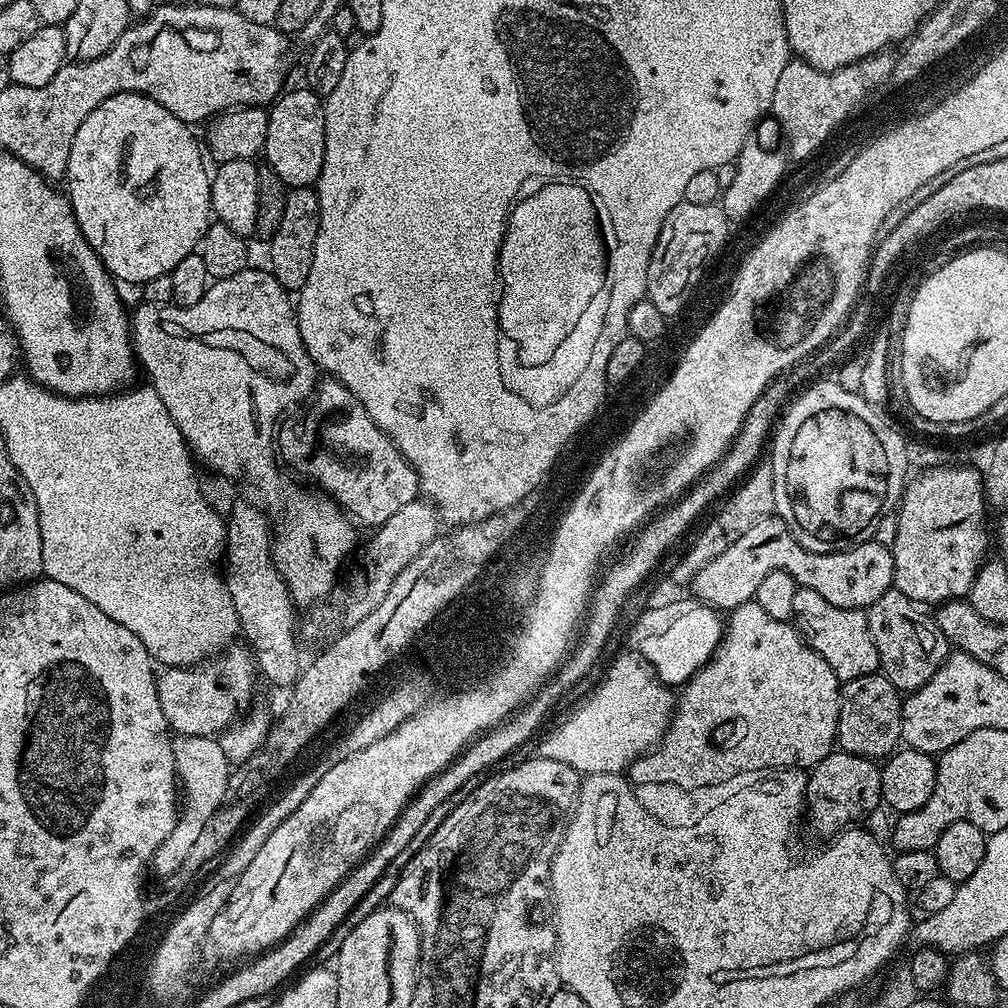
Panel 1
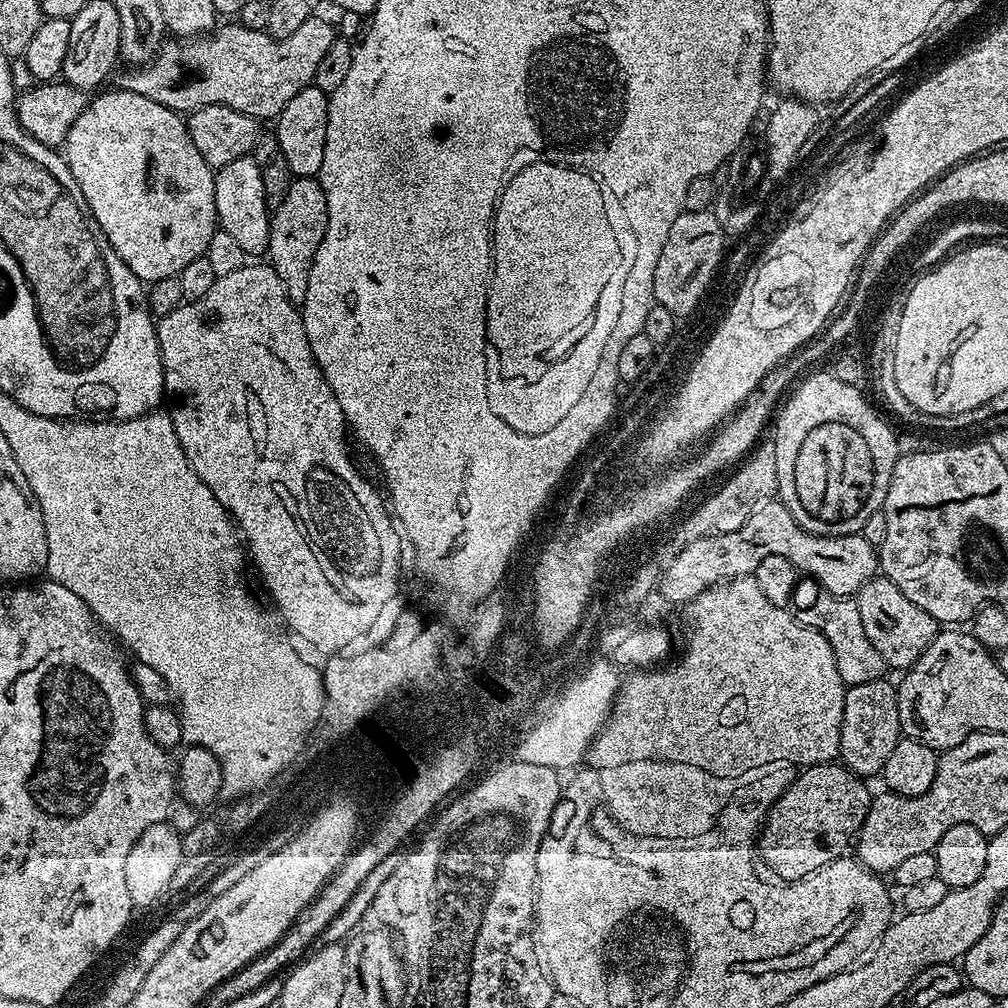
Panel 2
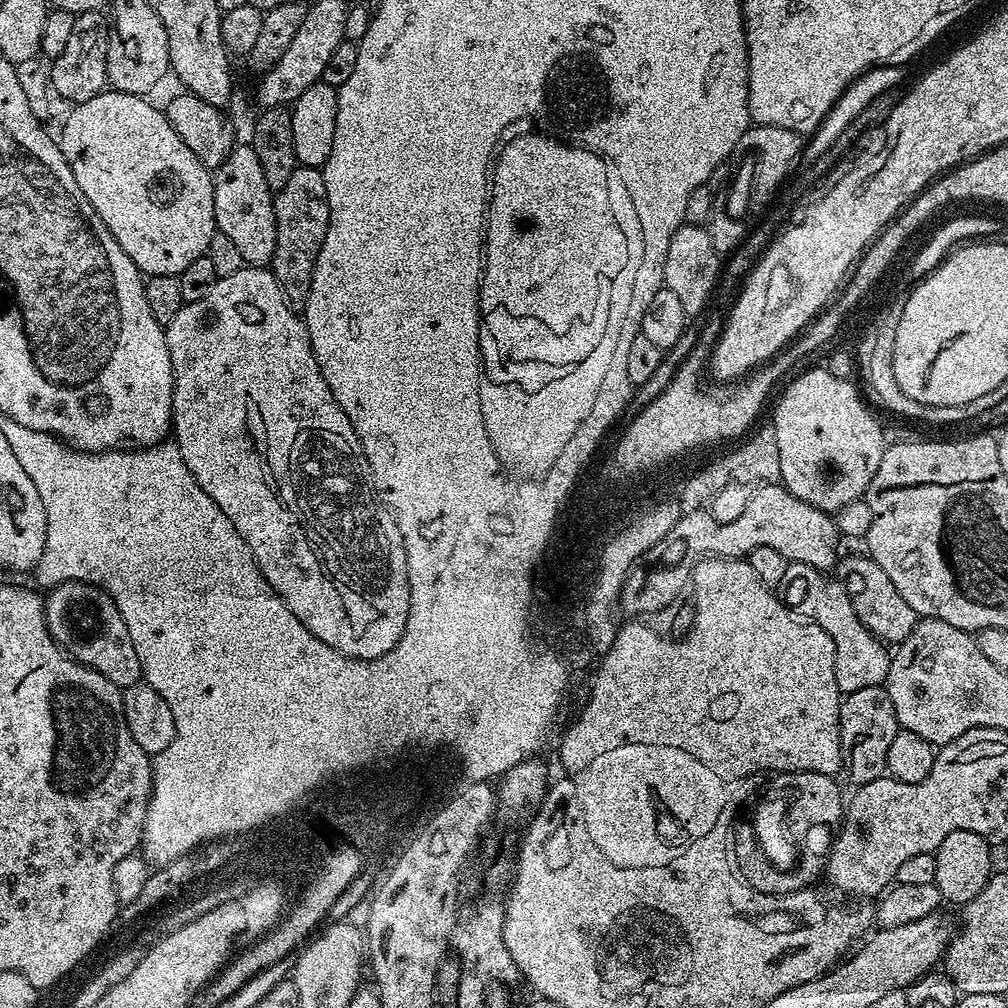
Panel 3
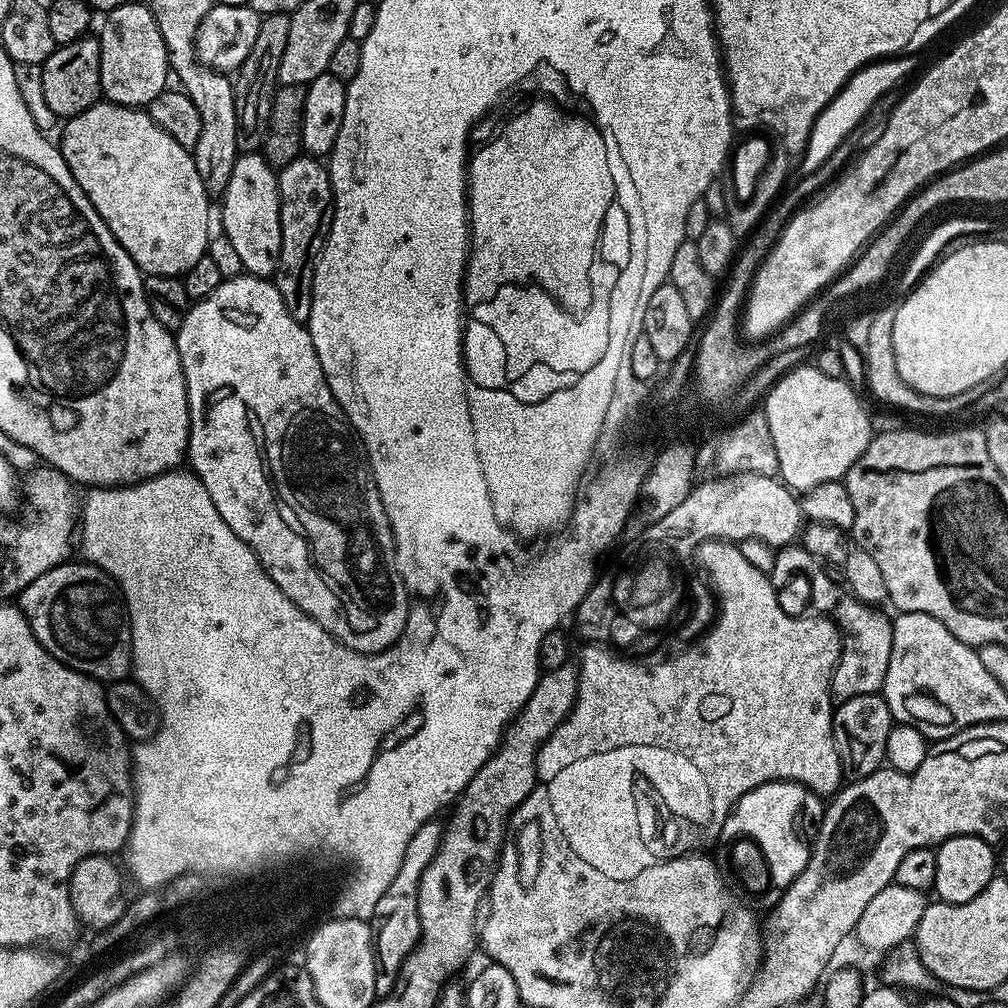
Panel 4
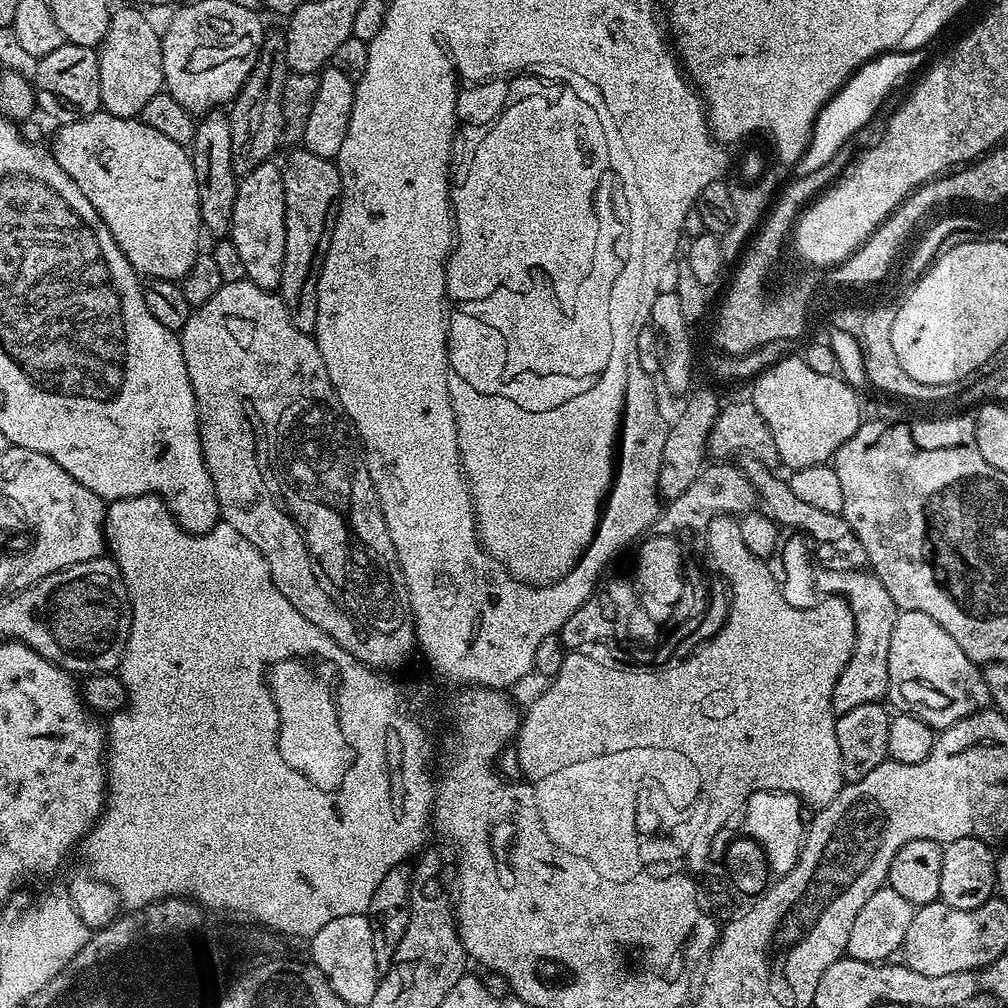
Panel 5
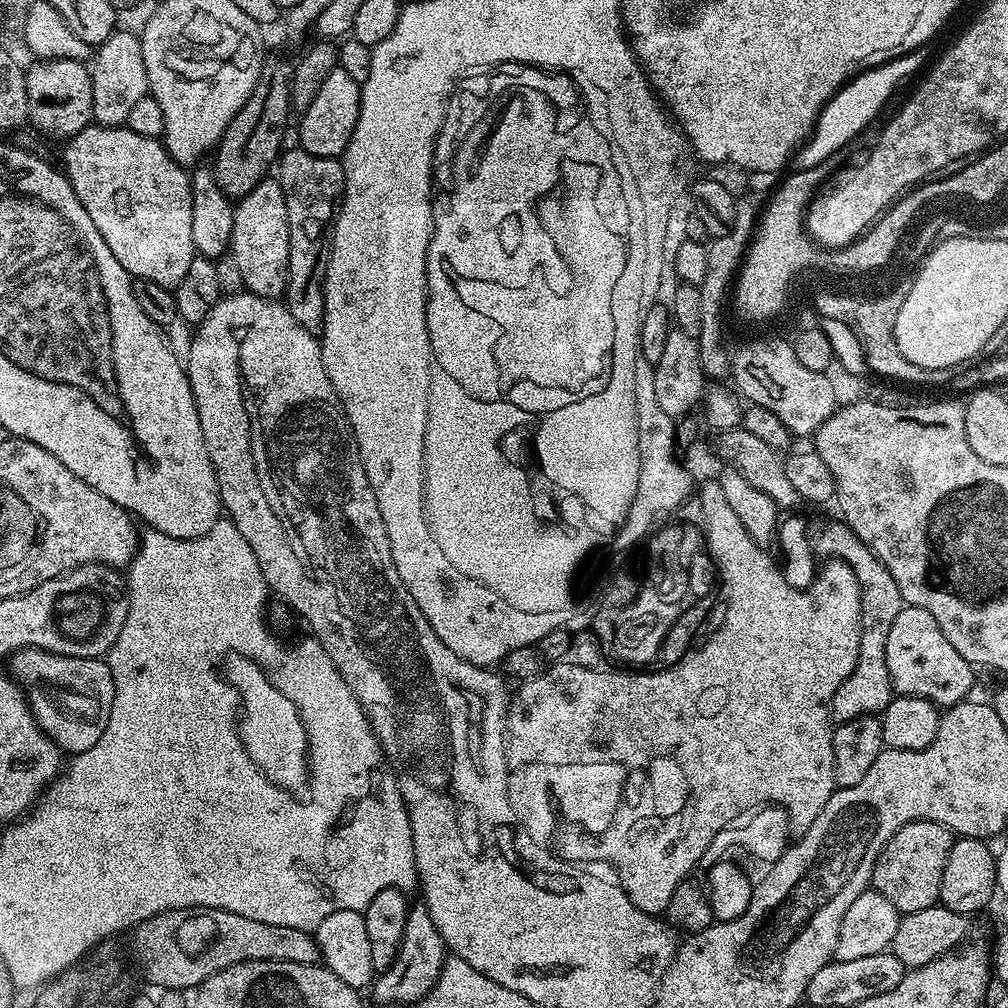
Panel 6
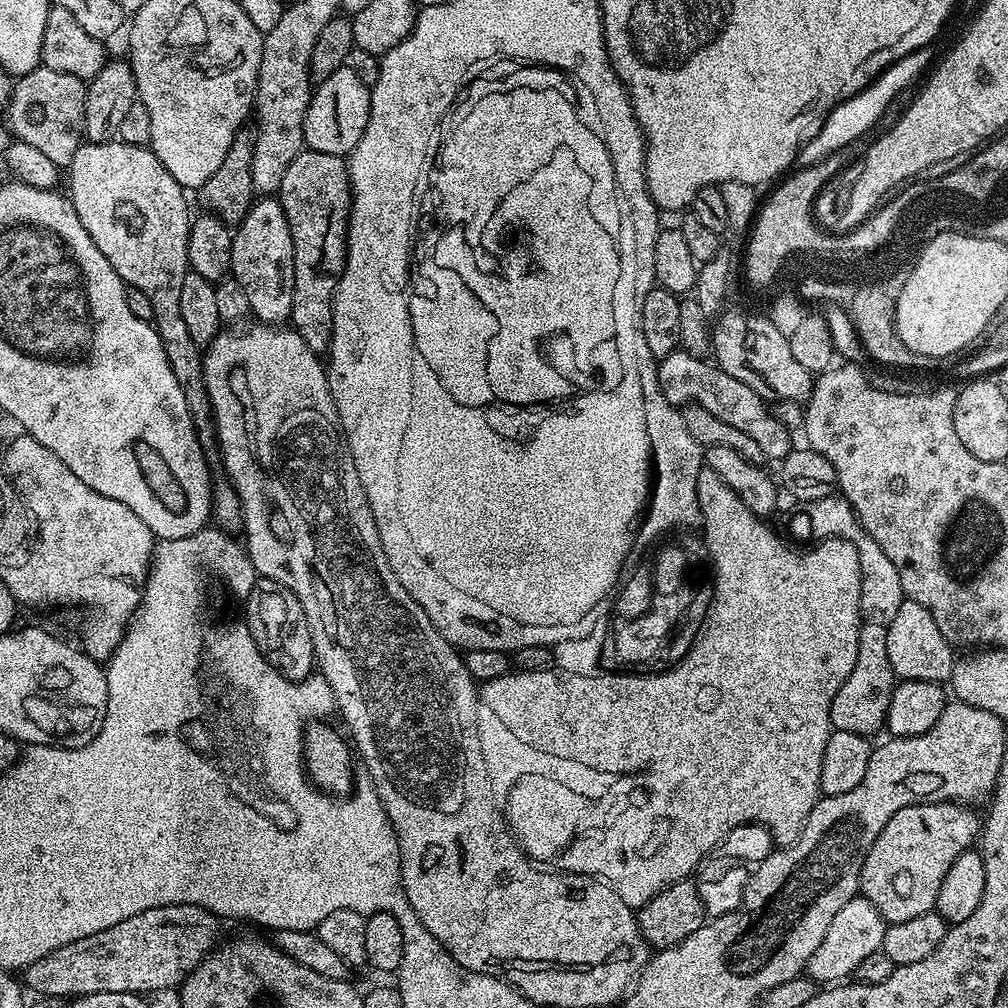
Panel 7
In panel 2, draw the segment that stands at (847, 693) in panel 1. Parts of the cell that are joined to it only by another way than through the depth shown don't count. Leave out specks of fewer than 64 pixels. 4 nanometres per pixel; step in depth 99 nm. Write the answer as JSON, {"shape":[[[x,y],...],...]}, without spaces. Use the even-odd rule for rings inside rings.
{"shape":[[[881,678],[874,682],[862,682],[862,686],[851,686],[844,694],[842,730],[840,731],[840,755],[845,768],[861,778],[883,773],[886,758],[902,738],[898,718],[896,684]]]}

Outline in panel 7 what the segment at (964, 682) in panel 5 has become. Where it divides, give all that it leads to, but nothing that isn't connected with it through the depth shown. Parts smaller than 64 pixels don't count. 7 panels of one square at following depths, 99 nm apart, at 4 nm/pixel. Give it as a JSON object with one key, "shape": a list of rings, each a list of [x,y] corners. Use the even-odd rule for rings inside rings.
{"shape":[[[905,598],[902,606],[898,606],[898,614],[894,614],[894,622],[890,622],[890,630],[886,634],[886,654],[890,654],[890,666],[900,680],[934,680],[944,682],[949,679],[954,663],[953,645],[938,630],[938,622],[934,622],[932,612],[926,610],[918,602]]]}

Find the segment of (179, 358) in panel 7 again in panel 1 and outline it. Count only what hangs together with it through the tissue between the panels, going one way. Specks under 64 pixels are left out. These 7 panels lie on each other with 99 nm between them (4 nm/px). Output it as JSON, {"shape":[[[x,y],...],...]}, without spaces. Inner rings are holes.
{"shape":[[[123,92],[114,94],[114,98],[106,98],[106,102],[102,102],[94,110],[90,110],[86,122],[82,122],[82,126],[78,126],[78,134],[74,134],[74,142],[70,146],[66,173],[66,181],[68,180],[66,195],[72,203],[72,212],[76,216],[76,221],[86,242],[98,254],[98,258],[104,264],[104,269],[117,281],[125,280],[128,284],[142,286],[146,282],[150,282],[150,278],[162,278],[171,274],[174,266],[178,266],[178,262],[182,262],[182,258],[186,258],[190,253],[199,249],[200,239],[206,234],[214,213],[212,211],[210,172],[209,169],[204,169],[205,157],[202,155],[201,145],[200,148],[196,145],[192,132],[193,129],[189,125],[183,124],[178,118],[174,118],[174,114],[170,114],[170,110],[166,110],[166,106],[158,106],[158,102],[137,92]]]}

